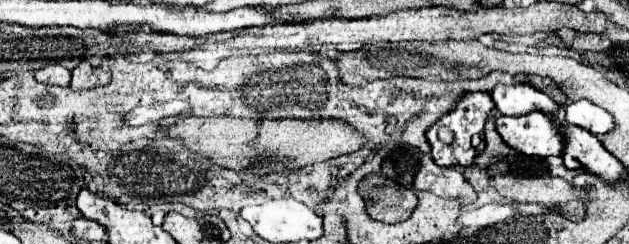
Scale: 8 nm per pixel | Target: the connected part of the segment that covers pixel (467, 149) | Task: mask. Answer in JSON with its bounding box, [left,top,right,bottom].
[426,92,494,166]

